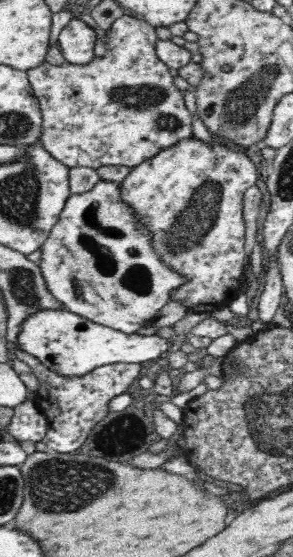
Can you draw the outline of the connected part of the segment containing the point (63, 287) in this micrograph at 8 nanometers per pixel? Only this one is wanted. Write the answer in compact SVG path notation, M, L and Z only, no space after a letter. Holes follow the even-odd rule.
M101 180L97 182L96 185L90 190L86 190L84 193L71 193L68 199L65 201L64 209L60 212L60 217L57 218L56 225L53 225L52 231L49 233L47 240L41 245L42 256L40 257L40 270L42 271L42 276L46 281L46 286L50 290L58 302L62 302L66 306L68 311L75 313L76 315L84 317L86 320L93 321L94 323L105 325L106 327L115 329L117 332L135 334L138 329L151 324L152 319L166 303L170 303L172 299L171 291L184 285L186 280L178 273L166 268L159 258L159 255L153 250L151 246L151 233L147 230L147 227L143 227L139 223L139 219L135 217L132 208L128 207L121 200L120 183L116 184L113 182L108 182ZM100 247L104 247L108 251L108 255L100 253Z

